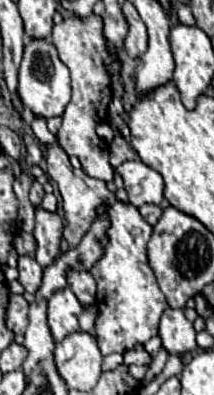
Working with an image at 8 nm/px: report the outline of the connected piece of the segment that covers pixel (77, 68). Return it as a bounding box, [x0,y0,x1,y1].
[52,16,116,182]

